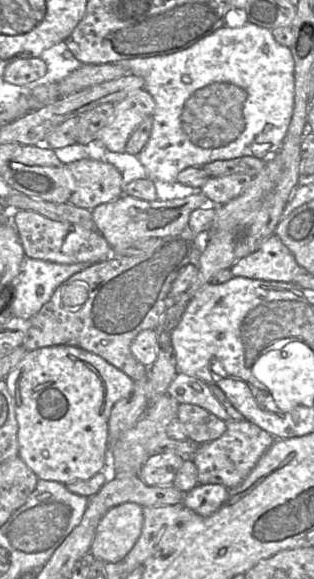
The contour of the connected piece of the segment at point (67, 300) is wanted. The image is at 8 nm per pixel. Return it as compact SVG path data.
M187 225L177 234L158 238L157 243L142 255L111 255L105 261L87 266L61 284L50 301L30 319L30 328L22 346L28 351L58 345L79 347L101 356L134 381L147 378L149 368L134 357L131 344L140 332L156 329L170 303L173 281L186 265L196 261L208 240L209 232L195 234Z

